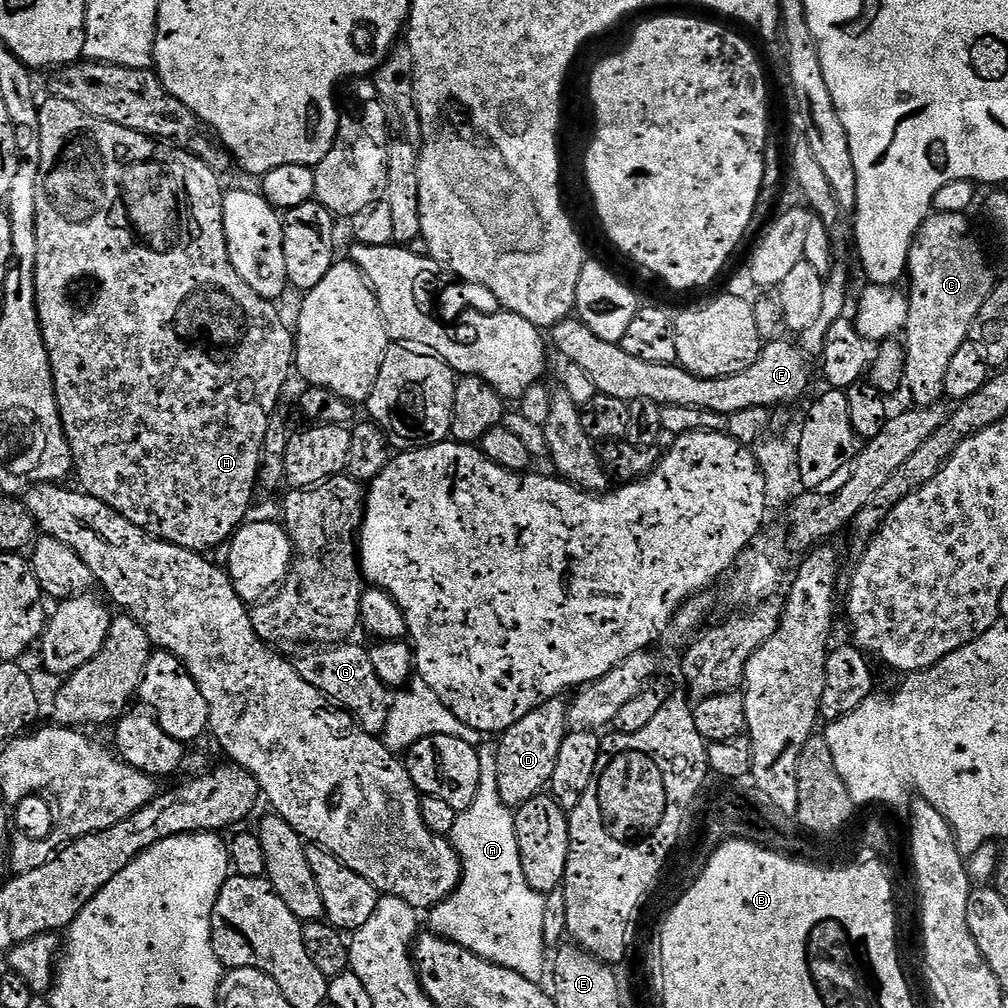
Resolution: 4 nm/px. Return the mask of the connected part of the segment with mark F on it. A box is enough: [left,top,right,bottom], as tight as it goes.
[550,318,809,417]

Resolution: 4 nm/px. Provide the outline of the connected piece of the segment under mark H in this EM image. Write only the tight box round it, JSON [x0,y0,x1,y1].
[36,98,296,553]

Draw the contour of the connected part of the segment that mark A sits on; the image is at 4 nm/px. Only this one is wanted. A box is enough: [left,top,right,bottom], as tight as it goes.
[426,790,548,984]

